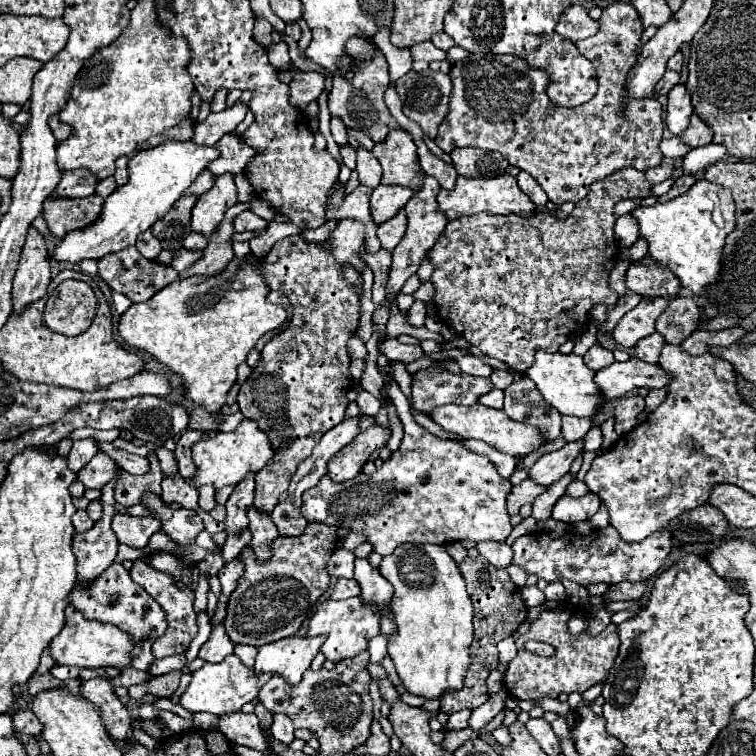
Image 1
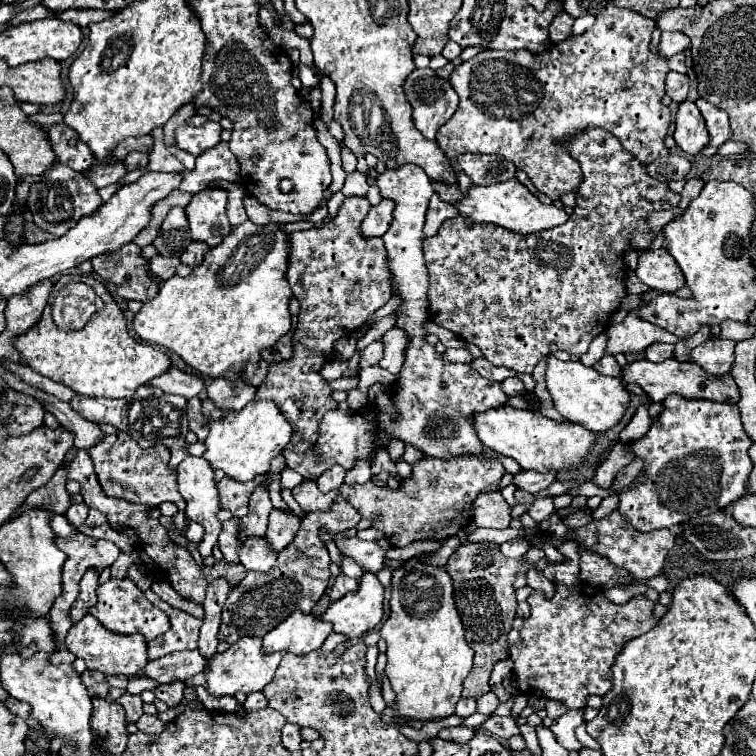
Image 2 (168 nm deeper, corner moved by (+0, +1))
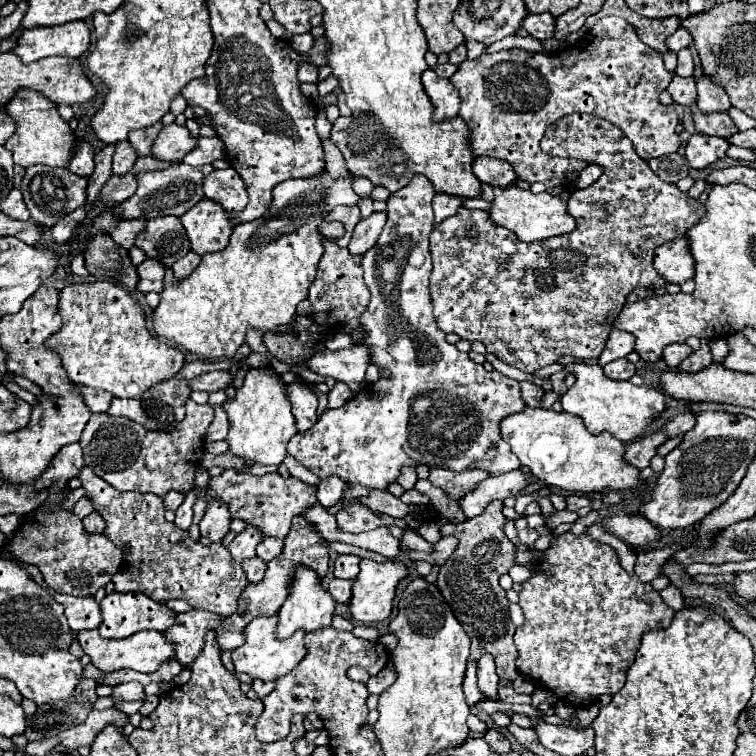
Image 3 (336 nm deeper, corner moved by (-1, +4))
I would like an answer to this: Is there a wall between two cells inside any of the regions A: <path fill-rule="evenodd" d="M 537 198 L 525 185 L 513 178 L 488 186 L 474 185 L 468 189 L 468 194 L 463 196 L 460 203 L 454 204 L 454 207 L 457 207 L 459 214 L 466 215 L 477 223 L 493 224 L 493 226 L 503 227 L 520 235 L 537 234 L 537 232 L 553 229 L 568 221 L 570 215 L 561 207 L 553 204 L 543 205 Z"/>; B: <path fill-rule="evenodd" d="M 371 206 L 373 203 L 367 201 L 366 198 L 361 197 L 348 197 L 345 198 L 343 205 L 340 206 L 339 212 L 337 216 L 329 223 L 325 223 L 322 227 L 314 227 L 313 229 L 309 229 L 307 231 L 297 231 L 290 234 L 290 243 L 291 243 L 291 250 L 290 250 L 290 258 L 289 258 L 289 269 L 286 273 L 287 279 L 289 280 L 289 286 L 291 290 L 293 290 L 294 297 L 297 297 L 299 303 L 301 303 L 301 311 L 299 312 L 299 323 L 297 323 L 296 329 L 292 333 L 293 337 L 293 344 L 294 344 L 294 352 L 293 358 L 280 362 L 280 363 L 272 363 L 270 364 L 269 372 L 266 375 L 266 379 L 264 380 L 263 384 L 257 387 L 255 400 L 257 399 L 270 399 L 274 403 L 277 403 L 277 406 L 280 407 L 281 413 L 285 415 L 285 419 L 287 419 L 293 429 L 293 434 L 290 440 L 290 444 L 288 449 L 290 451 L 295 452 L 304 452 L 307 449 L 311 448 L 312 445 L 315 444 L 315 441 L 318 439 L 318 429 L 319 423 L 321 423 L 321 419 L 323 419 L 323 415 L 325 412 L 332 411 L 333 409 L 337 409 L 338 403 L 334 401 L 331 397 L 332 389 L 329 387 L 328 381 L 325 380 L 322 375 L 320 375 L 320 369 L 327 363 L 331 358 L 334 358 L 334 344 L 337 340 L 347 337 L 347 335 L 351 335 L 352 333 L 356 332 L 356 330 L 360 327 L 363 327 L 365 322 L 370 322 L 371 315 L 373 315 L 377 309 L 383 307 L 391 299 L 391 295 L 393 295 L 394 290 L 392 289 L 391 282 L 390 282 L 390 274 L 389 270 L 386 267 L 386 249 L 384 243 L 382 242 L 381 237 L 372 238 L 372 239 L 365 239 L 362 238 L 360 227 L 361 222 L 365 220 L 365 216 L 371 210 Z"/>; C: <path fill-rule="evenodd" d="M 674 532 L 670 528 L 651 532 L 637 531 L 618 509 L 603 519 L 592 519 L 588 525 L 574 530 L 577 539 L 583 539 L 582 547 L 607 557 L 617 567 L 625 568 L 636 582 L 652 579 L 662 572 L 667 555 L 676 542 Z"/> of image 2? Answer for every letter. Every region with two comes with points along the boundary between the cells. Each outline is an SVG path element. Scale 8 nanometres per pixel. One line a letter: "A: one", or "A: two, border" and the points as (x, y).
A: one
B: one
C: one

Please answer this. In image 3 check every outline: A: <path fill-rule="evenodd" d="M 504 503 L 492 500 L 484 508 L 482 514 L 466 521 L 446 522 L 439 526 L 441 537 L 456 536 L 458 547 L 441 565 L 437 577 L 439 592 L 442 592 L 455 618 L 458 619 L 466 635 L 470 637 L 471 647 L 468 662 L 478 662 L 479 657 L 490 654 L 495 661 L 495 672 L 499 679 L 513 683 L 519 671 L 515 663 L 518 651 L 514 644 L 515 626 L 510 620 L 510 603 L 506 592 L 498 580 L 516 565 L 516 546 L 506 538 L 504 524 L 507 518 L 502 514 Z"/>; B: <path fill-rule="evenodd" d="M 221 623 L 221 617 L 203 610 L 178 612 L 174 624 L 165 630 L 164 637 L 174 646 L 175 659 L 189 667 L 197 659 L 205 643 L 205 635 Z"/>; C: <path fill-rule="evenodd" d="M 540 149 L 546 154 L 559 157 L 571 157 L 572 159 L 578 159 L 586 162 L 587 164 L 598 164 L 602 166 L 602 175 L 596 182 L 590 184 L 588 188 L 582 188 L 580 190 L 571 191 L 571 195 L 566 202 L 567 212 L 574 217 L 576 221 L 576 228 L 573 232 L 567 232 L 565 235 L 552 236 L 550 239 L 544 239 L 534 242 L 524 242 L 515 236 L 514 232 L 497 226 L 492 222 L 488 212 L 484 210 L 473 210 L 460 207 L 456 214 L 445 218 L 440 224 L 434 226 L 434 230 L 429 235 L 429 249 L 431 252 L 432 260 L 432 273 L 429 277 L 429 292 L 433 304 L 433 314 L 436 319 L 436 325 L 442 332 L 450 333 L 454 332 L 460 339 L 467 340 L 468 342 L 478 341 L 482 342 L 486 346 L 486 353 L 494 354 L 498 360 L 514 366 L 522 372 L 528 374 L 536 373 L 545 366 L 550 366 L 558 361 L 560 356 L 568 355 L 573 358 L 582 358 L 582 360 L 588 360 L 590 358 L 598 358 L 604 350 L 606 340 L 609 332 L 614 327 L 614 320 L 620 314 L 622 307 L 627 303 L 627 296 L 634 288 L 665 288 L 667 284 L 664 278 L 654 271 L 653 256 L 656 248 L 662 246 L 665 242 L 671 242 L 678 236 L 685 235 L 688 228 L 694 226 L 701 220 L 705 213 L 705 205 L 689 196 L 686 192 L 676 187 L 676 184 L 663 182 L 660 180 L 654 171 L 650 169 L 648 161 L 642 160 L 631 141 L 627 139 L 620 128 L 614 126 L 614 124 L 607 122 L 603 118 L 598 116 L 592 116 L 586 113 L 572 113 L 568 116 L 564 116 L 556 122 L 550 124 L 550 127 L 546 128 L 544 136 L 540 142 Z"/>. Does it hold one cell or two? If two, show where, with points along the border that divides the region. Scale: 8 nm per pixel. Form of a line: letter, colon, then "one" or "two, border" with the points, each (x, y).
A: one
B: one
C: one

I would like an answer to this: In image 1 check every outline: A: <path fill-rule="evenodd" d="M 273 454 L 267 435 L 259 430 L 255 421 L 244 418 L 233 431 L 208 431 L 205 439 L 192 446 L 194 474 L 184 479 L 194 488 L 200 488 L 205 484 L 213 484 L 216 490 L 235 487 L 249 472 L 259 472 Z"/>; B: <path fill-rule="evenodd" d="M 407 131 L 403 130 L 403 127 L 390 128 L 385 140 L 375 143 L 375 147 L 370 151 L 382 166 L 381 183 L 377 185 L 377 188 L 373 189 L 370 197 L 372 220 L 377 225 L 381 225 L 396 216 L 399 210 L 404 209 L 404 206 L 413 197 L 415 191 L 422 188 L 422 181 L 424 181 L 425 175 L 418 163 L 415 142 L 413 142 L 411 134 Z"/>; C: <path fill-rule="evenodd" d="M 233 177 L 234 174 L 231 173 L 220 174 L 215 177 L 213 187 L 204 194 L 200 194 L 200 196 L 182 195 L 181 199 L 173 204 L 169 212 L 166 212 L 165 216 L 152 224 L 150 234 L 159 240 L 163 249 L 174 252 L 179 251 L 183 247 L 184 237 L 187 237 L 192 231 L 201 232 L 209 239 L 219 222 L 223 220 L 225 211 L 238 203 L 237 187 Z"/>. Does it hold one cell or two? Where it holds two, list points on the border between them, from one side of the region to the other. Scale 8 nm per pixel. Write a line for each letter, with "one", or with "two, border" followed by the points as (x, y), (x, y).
A: one
B: two, border (381, 183), (405, 185), (415, 190)
C: two, border (198, 196), (191, 210), (190, 228), (192, 230)

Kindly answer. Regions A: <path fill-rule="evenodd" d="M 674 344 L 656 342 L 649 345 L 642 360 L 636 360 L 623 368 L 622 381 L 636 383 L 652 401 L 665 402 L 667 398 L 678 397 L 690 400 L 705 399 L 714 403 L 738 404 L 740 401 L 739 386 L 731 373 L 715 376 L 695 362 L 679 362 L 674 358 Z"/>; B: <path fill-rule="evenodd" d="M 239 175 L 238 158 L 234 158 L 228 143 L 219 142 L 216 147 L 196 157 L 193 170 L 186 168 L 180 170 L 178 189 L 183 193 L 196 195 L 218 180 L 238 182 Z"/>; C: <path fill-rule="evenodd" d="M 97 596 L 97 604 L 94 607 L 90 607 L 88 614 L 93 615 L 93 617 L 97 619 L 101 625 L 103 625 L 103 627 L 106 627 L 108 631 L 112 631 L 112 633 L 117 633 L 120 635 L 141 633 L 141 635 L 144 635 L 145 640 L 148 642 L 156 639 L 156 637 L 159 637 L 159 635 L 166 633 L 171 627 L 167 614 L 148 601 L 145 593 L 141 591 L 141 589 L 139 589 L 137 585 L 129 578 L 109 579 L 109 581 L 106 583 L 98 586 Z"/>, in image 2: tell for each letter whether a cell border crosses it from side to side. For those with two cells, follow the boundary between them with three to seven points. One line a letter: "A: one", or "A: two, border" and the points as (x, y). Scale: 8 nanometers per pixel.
A: two, border (644, 358), (646, 357), (653, 362), (661, 362), (668, 358), (673, 358)
B: one
C: one

